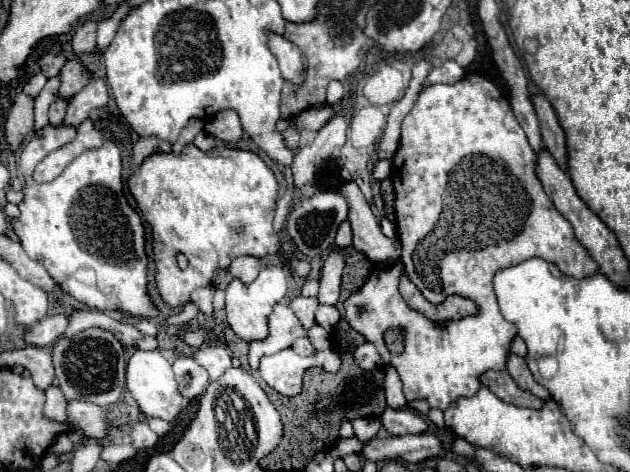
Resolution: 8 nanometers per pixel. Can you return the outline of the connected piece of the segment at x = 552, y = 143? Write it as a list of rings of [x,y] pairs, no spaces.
[[[532,95],[532,105],[536,109],[538,121],[540,121],[540,131],[542,131],[542,141],[544,147],[552,153],[556,163],[566,169],[566,145],[564,145],[564,131],[558,123],[558,117],[550,105],[550,101],[544,95]]]

